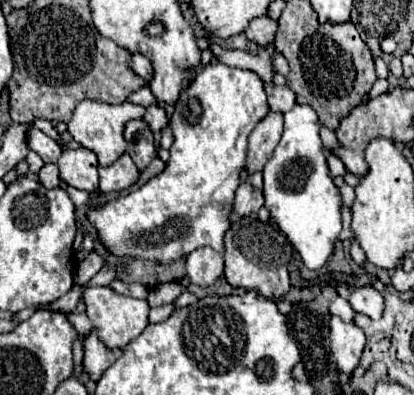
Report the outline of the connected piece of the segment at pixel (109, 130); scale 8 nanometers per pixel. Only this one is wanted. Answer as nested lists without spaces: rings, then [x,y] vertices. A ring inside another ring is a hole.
[[[83,100],[77,104],[73,118],[67,124],[67,130],[73,136],[73,140],[77,140],[83,148],[97,154],[101,166],[111,166],[127,148],[127,142],[123,136],[125,124],[129,120],[141,120],[143,116],[145,116],[145,108],[133,102],[123,102],[115,106],[115,104],[107,104],[99,100]]]

